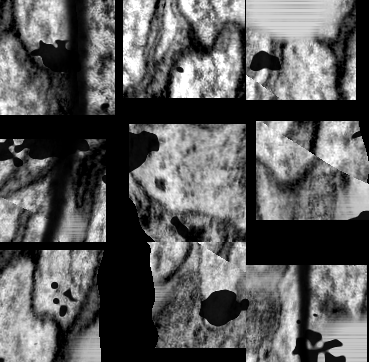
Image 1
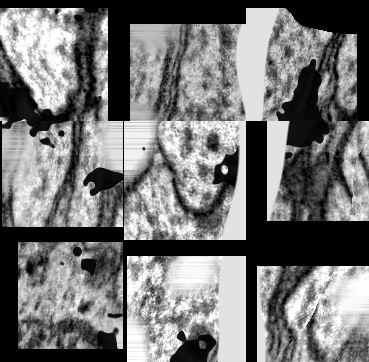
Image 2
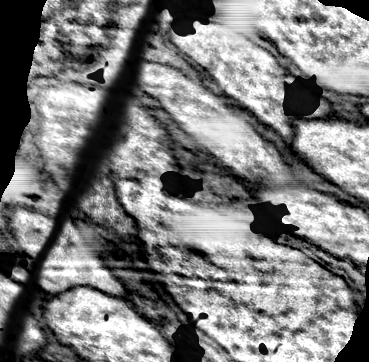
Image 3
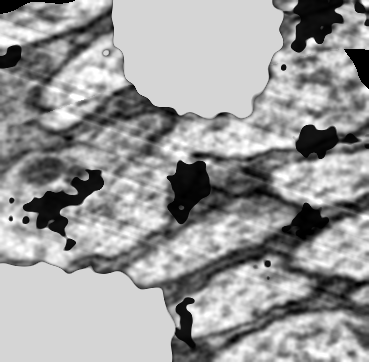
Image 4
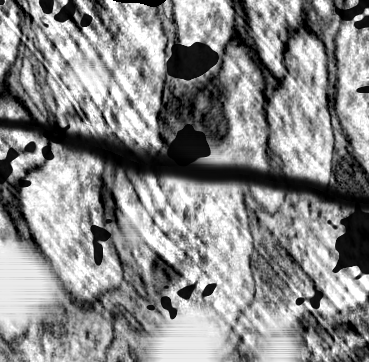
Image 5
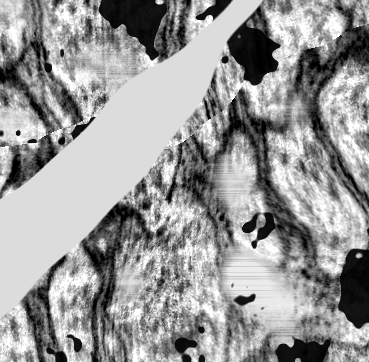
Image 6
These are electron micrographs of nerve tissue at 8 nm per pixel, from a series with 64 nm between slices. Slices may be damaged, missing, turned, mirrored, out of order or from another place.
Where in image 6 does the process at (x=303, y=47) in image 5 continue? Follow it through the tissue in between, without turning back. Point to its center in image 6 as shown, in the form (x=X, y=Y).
(x=299, y=163)

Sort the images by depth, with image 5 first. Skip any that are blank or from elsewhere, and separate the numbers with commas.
5, 1, 4, 3, 2, 6

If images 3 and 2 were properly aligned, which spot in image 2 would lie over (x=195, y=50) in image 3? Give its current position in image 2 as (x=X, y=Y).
(x=44, y=201)

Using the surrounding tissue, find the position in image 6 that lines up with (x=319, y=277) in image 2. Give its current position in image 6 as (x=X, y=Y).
(x=85, y=265)

